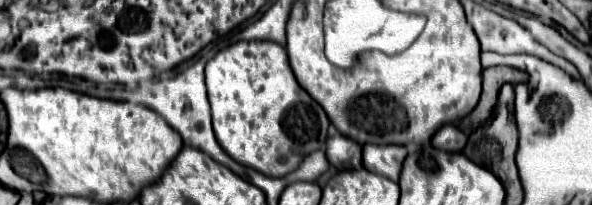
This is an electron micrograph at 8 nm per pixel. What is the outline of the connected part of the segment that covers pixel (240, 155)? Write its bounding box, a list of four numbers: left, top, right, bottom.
[206,40,330,178]

